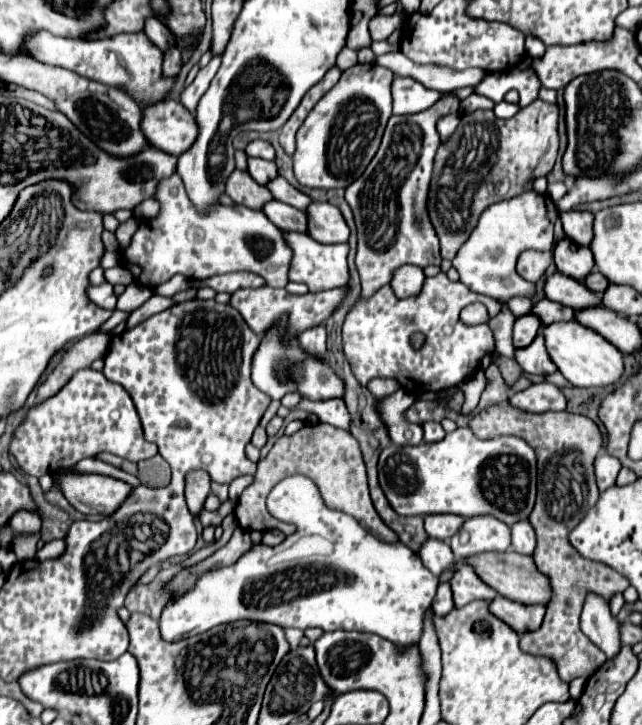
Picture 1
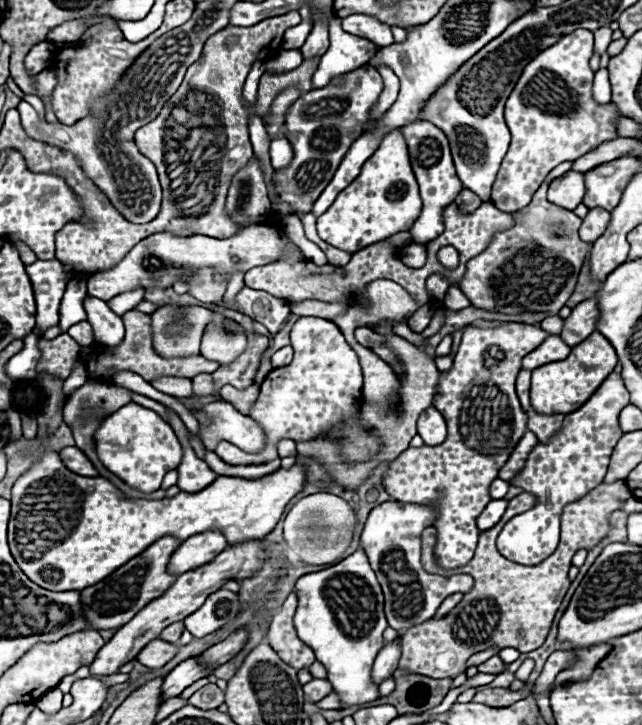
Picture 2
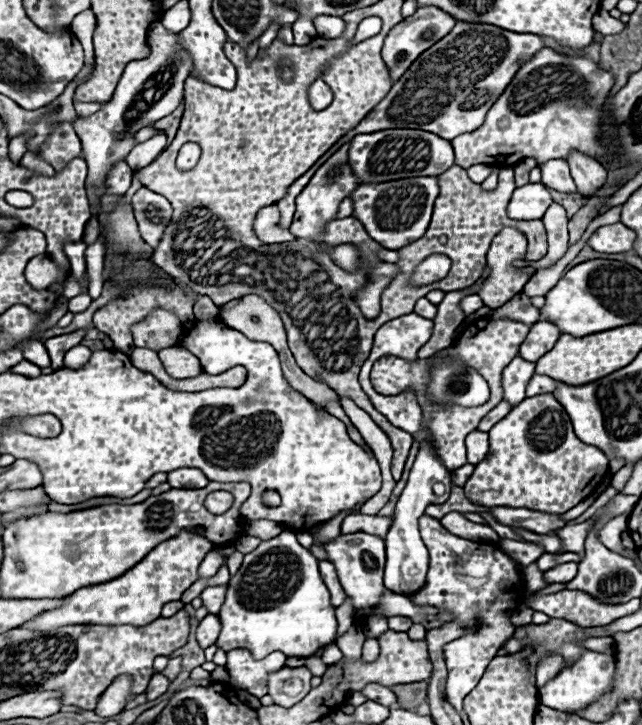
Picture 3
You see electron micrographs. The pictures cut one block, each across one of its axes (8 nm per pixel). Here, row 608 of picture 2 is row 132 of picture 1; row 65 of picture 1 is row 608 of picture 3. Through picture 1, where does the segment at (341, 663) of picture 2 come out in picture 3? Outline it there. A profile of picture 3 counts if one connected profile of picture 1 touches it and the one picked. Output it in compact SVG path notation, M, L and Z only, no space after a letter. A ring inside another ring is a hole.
M356 532L356 534L342 534L334 542L324 544L328 552L328 560L336 566L340 584L344 592L352 598L354 608L356 608L356 622L362 622L368 616L384 616L384 612L378 608L378 596L384 592L382 584L382 572L384 572L384 540L372 534Z

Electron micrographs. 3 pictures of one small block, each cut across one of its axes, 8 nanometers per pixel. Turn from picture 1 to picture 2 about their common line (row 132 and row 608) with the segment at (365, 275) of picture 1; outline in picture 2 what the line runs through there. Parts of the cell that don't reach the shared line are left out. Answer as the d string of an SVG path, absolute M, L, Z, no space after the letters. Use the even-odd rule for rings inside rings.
M388 500L372 508L364 532L360 536L360 548L366 552L370 566L374 568L378 582L384 592L384 612L390 628L404 632L430 618L434 618L442 600L454 592L468 592L474 584L470 576L438 576L430 574L420 564L420 536L424 528L432 526L438 518L432 506L404 504L398 500ZM406 564L406 566L404 566ZM410 570L410 572L408 572ZM420 590L420 604L418 604Z

